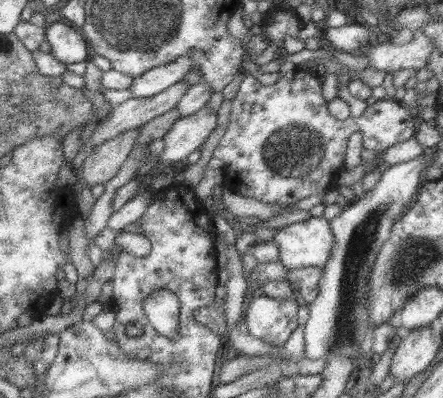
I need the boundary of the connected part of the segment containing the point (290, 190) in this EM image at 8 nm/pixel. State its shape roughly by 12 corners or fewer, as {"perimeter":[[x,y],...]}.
{"perimeter":[[303,67],[241,74],[212,150],[223,185],[294,204],[337,185],[347,139],[414,136],[396,100],[328,113]]}

